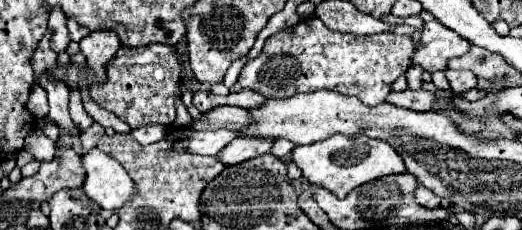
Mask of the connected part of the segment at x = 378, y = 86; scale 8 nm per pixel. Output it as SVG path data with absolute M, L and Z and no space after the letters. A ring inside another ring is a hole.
M316 16L298 22L292 28L270 36L262 52L250 60L242 74L242 88L250 88L268 98L290 98L298 92L334 90L346 96L356 96L366 106L384 102L392 82L410 68L416 44L410 36L396 36L382 32L376 36L356 38L348 32L328 30Z

